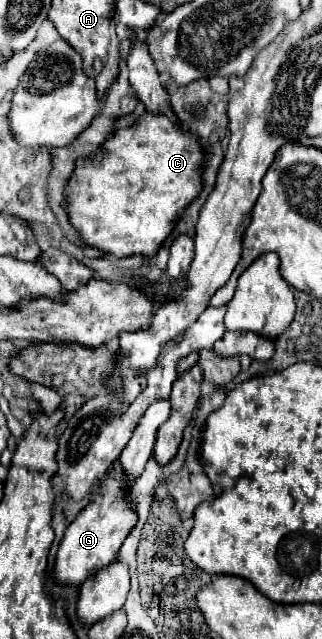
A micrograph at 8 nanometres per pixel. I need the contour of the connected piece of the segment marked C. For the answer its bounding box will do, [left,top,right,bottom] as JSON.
[65,113,201,257]

